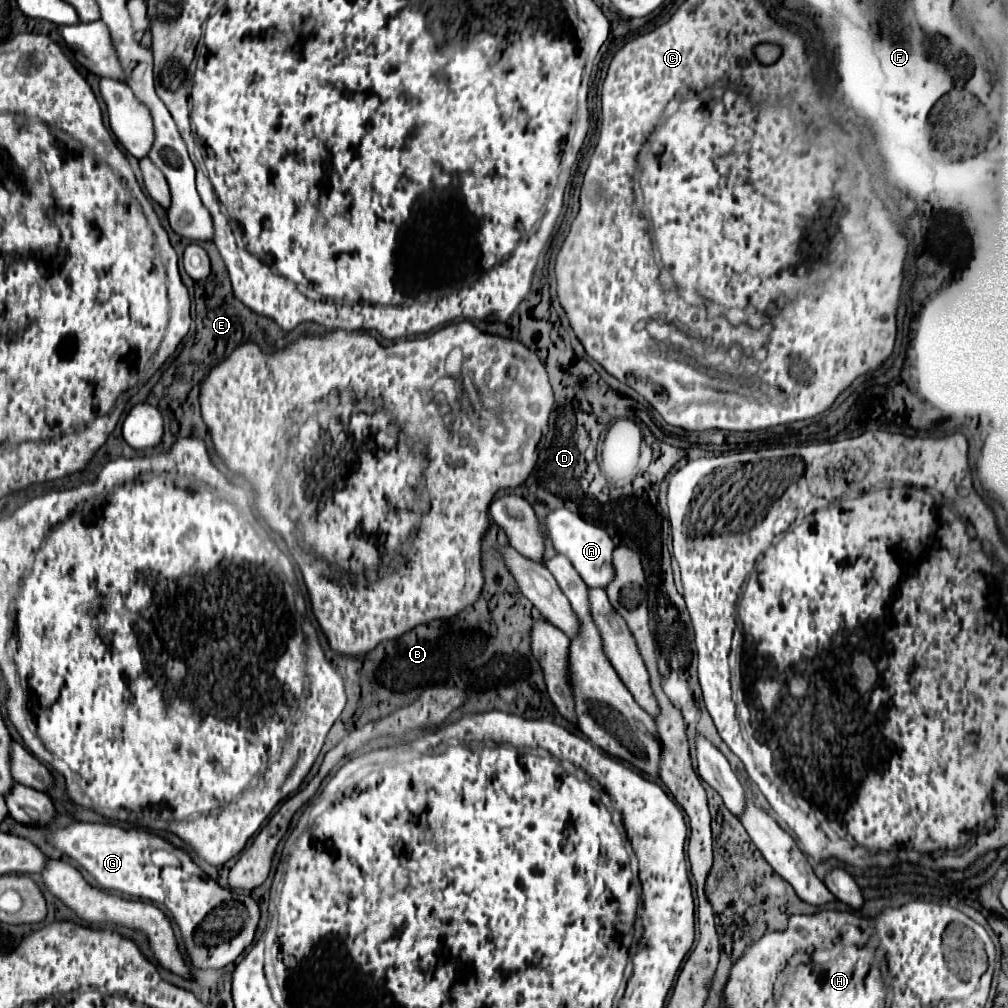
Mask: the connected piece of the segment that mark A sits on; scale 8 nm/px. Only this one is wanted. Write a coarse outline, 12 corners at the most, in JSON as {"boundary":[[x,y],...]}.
{"boundary":[[567,508],[547,532],[589,588],[615,578],[609,534]]}

